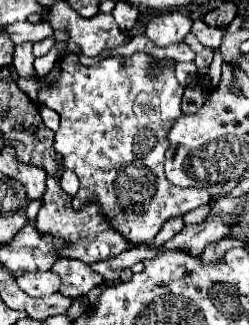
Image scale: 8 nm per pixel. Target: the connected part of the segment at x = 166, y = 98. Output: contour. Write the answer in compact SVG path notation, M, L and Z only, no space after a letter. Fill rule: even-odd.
M71 53L71 55L63 57L61 61L57 61L55 67L49 71L49 75L37 79L37 83L39 83L39 103L59 113L59 129L57 129L57 133L55 133L55 149L57 149L57 153L63 155L63 167L75 171L77 177L79 177L79 181L81 181L81 189L79 189L77 195L73 197L71 205L73 205L75 209L79 209L79 207L81 207L85 201L89 201L89 199L99 201L99 203L101 203L101 209L103 209L105 217L109 219L109 223L113 225L113 229L117 229L117 231L119 231L125 239L129 239L131 243L143 243L143 245L153 243L153 239L155 239L155 235L159 233L159 229L163 227L163 223L169 221L171 217L179 217L179 215L183 215L183 213L187 213L187 211L191 211L191 209L195 209L195 207L205 205L205 203L211 201L211 195L209 195L207 191L197 189L197 187L175 187L175 185L171 185L171 183L167 181L167 177L165 177L165 171L163 171L163 155L165 155L165 151L167 151L167 147L169 147L167 133L169 133L169 129L173 127L173 123L177 121L177 117L183 115L183 111L181 111L181 97L183 97L185 87L179 85L179 81L175 79L175 61L167 61L167 59L161 61L161 73L155 75L155 77L149 77L151 61L153 61L153 57L149 57L147 53L135 53L135 55L131 55L131 57L107 57L107 59L101 59L97 65L85 67L85 65L81 65L79 57Z

